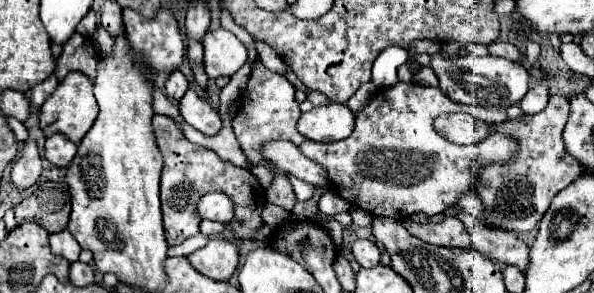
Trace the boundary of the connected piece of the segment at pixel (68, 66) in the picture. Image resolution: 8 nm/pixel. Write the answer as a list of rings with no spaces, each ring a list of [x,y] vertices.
[[[74,32],[68,42],[62,46],[62,54],[58,58],[58,66],[54,70],[58,80],[64,80],[68,72],[82,72],[90,80],[96,78],[98,54],[94,50],[94,42],[88,36]]]

